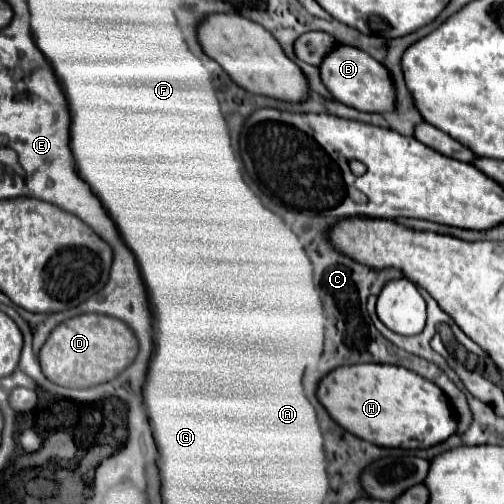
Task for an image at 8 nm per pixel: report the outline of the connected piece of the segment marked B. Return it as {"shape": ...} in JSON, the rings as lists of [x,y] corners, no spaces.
{"shape":[[[338,42],[324,56],[320,64],[320,78],[324,86],[330,90],[330,94],[338,102],[344,102],[346,106],[352,106],[364,112],[380,112],[380,114],[394,108],[394,84],[390,80],[388,70],[360,48]]]}

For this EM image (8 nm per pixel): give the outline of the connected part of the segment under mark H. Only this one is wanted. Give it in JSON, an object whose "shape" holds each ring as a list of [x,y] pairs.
{"shape":[[[340,366],[320,380],[316,396],[338,426],[376,446],[428,448],[456,432],[456,418],[446,394],[434,382],[400,366]]]}

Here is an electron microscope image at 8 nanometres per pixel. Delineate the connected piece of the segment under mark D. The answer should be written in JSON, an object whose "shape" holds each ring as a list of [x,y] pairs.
{"shape":[[[80,314],[64,320],[50,332],[38,352],[38,362],[50,382],[64,388],[90,388],[116,378],[132,364],[136,352],[136,336],[124,322],[102,314]]]}

